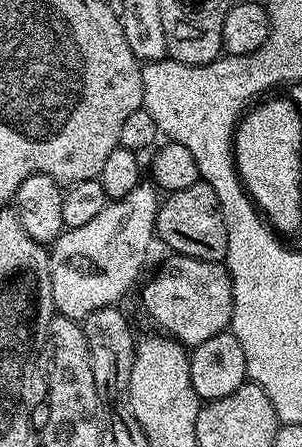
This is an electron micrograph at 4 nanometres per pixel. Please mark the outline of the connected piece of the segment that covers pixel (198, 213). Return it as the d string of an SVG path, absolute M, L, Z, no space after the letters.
M203 180L190 184L190 188L171 191L160 203L160 211L156 214L155 237L159 241L161 238L169 246L172 254L224 262L227 235L218 196L214 196L214 188L210 188L210 184Z

